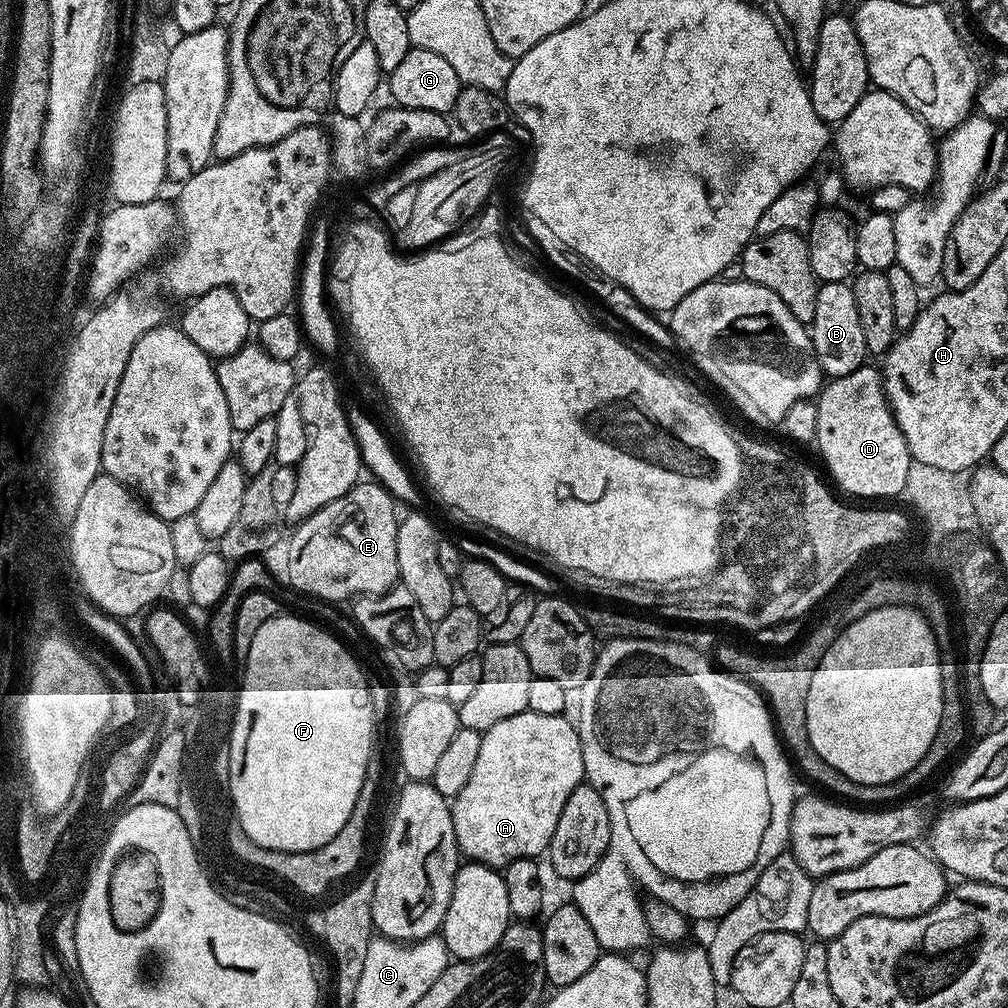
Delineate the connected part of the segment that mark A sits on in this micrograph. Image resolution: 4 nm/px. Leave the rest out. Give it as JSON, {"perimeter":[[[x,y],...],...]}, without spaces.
{"perimeter":[[[519,712],[514,718],[502,718],[498,726],[490,726],[490,730],[482,733],[478,763],[470,774],[470,782],[451,801],[456,841],[469,861],[502,870],[518,858],[536,858],[539,852],[547,853],[566,798],[585,779],[580,733],[577,725],[566,717]]]}

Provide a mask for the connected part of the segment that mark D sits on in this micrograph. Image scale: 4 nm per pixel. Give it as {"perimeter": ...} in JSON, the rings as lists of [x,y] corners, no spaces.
{"perimeter":[[[865,366],[845,376],[829,379],[815,397],[818,410],[818,426],[814,444],[820,447],[820,456],[828,467],[830,475],[836,479],[835,487],[849,492],[852,496],[897,496],[906,486],[906,474],[914,463],[906,438],[892,413],[892,407],[884,393],[884,378],[879,367]]]}

